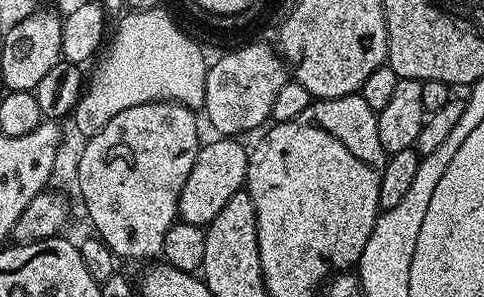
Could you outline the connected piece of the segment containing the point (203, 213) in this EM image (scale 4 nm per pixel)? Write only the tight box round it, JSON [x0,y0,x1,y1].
[177,137,249,227]

